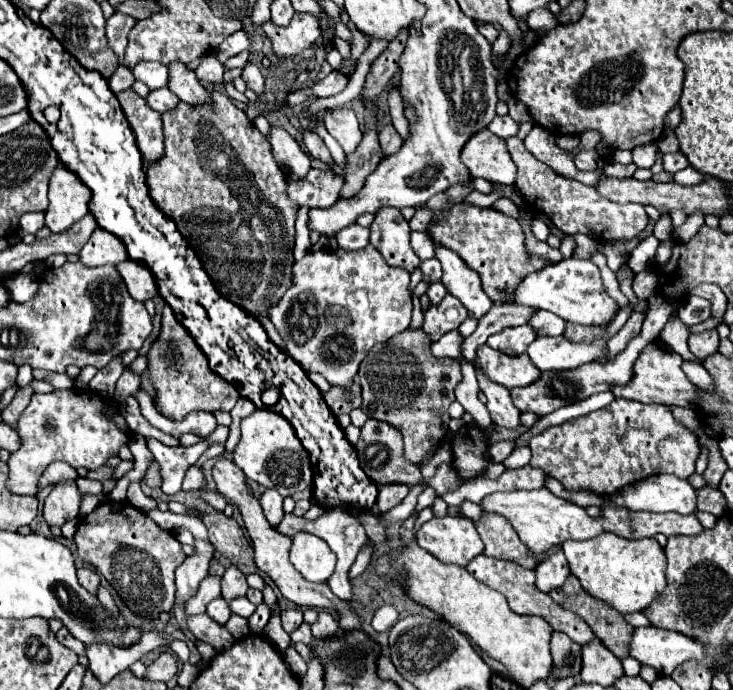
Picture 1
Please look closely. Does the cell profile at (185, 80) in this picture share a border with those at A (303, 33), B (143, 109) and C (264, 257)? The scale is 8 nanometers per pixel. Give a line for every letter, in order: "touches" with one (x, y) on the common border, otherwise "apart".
A: apart
B: apart
C: touches (198, 106)

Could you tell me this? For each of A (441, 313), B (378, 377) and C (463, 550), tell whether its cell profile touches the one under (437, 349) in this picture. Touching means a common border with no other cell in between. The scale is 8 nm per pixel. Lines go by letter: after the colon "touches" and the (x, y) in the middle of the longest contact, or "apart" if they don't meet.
A: touches (443, 334)
B: touches (439, 358)
C: apart

